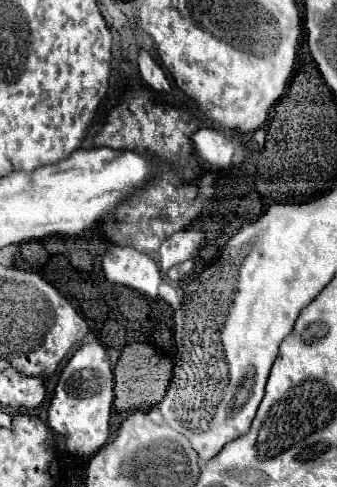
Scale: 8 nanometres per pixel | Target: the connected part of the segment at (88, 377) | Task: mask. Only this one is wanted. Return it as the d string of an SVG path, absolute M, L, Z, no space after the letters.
M99 342L83 344L69 364L63 368L55 396L49 406L49 426L67 440L67 452L75 456L95 454L109 438L109 418L113 406L113 370L109 370L109 356Z

